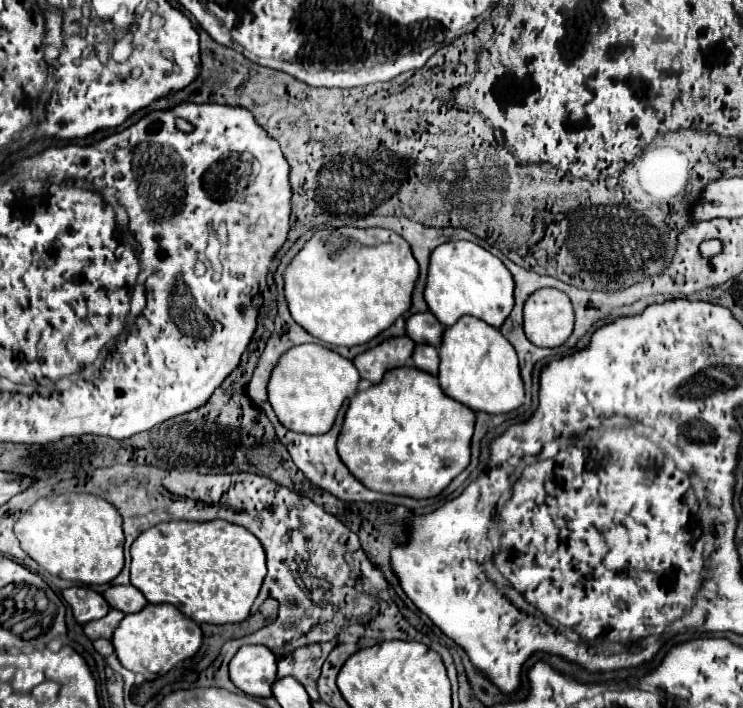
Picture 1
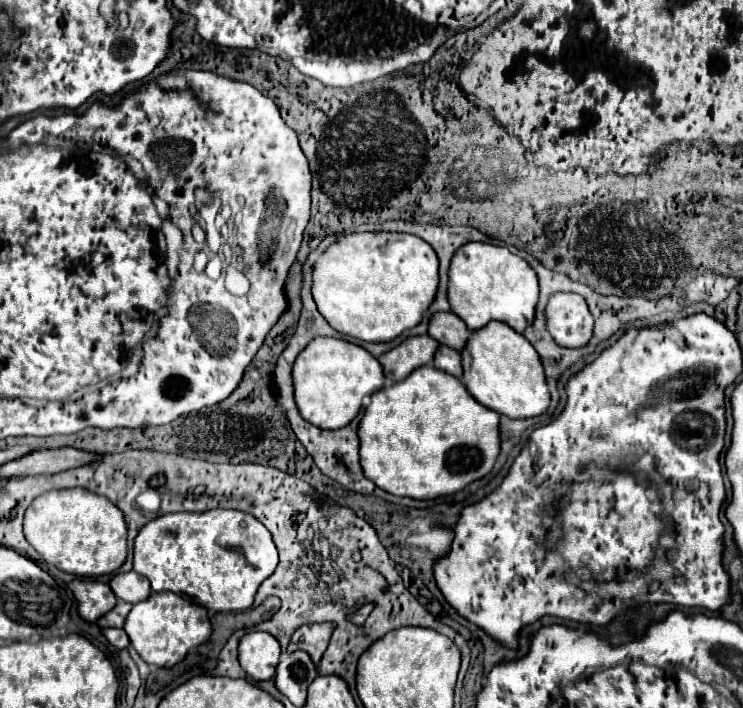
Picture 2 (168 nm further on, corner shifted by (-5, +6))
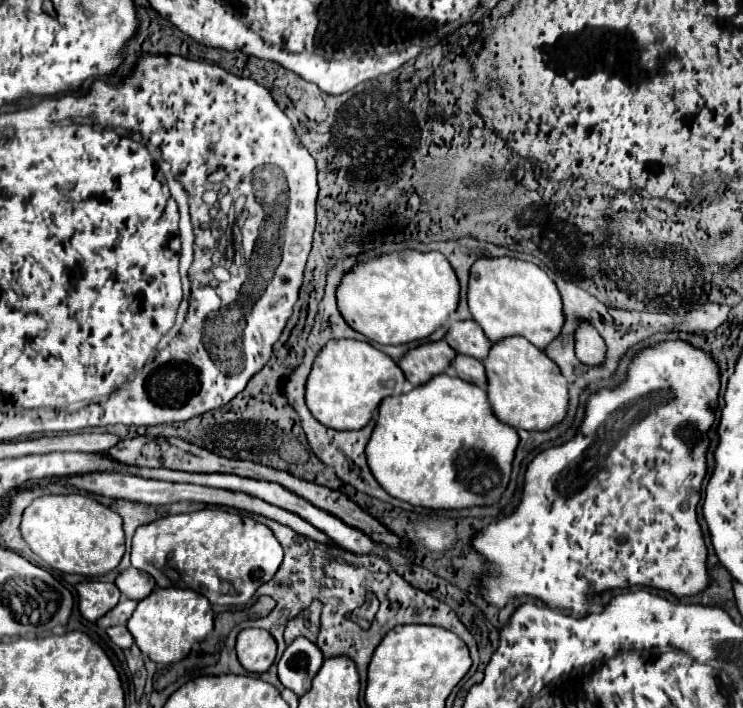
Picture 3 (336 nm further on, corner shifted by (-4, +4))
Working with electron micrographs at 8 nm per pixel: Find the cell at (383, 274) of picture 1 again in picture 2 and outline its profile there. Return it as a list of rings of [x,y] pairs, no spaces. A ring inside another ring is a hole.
[[[337,234],[337,240],[313,264],[311,294],[319,314],[339,334],[365,342],[389,342],[421,322],[437,292],[437,268],[437,254],[413,234]]]

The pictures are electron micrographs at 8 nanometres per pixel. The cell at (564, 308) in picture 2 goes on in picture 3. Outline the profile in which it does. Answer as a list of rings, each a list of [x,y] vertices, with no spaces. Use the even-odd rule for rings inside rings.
[[[584,324],[584,328],[580,328],[580,332],[576,332],[576,356],[586,366],[604,364],[606,344],[598,336],[596,328],[588,328],[588,324]]]

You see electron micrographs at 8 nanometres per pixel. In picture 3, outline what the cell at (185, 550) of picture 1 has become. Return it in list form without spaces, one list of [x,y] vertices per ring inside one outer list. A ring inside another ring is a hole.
[[[220,508],[164,516],[136,528],[132,538],[132,566],[154,576],[156,584],[198,590],[212,604],[246,604],[260,584],[274,578],[284,550],[262,522]]]

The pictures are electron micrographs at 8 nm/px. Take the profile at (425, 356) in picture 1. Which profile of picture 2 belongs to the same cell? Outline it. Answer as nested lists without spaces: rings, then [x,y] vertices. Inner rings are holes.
[[[439,346],[435,356],[433,356],[433,366],[451,374],[451,376],[461,376],[461,354],[449,346]]]

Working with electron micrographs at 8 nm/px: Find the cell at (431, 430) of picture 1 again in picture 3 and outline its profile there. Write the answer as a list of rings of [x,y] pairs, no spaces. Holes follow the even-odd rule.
[[[440,374],[428,384],[416,386],[406,394],[384,398],[378,408],[376,428],[368,442],[368,466],[378,484],[394,498],[412,506],[436,510],[462,510],[470,506],[498,504],[510,484],[512,462],[520,436],[516,428],[500,422],[488,402],[486,390],[460,380],[458,376]]]

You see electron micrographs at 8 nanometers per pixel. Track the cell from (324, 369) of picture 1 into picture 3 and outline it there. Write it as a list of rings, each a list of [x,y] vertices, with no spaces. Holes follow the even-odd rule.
[[[330,340],[314,360],[306,382],[306,404],[322,424],[336,430],[360,430],[386,396],[402,394],[406,378],[396,360],[360,340]]]

